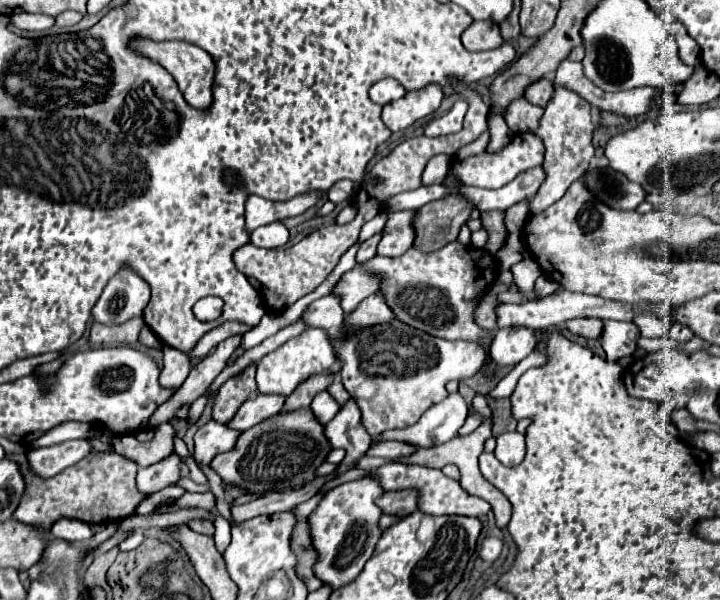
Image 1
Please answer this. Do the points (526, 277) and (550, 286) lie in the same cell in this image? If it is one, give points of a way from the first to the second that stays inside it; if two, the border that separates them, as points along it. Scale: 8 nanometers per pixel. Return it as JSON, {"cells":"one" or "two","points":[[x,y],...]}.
{"cells":"two","points":[[540,298],[540,296],[535,292],[535,282],[539,279],[539,276],[542,273]]}

